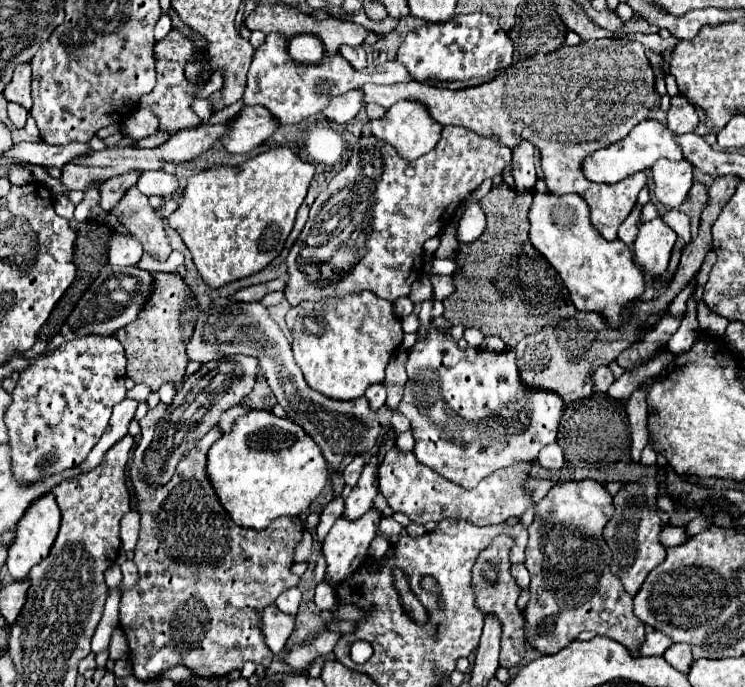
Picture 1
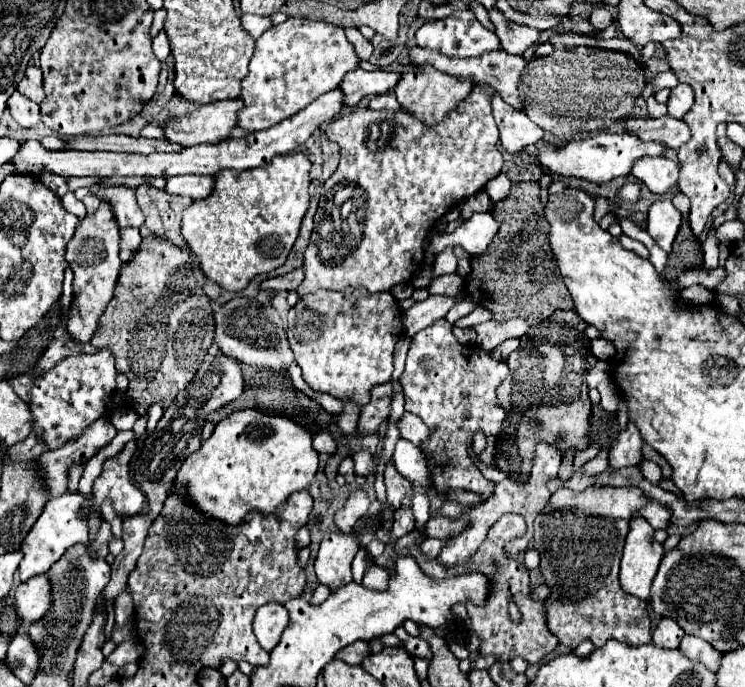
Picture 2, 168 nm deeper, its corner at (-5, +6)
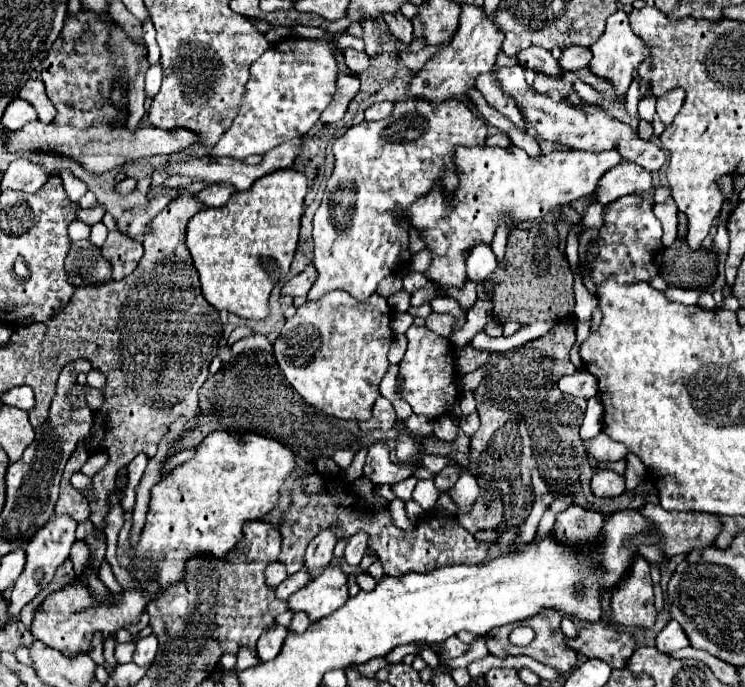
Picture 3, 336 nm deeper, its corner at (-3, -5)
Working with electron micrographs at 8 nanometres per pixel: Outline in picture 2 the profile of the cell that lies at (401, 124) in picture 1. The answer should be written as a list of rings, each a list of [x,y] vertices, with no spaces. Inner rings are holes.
[[[421,67],[419,73],[403,73],[401,81],[397,83],[395,97],[399,99],[401,107],[413,115],[417,121],[421,121],[425,127],[439,125],[451,111],[457,109],[457,105],[471,93],[471,85],[467,81],[461,81],[457,77],[451,77],[447,73],[441,73],[433,67]]]

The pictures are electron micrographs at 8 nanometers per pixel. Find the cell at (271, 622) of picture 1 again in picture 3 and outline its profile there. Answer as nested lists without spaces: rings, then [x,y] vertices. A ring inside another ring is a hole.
[[[273,626],[267,632],[263,632],[263,636],[259,636],[259,640],[257,640],[259,660],[267,662],[267,660],[277,658],[281,652],[281,646],[285,642],[285,636],[287,636],[287,630],[283,626]]]

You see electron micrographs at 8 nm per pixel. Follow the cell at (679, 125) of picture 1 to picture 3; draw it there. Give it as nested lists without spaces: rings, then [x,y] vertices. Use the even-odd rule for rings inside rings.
[[[673,88],[667,94],[657,98],[657,114],[667,126],[679,114],[679,108],[683,106],[683,96],[685,96],[685,92],[681,88]]]

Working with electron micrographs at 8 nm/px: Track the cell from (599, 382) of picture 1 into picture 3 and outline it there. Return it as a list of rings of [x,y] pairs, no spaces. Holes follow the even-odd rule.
[[[577,370],[575,374],[559,380],[559,390],[563,394],[579,396],[579,398],[589,400],[597,392],[597,382],[595,382],[595,376],[591,376],[587,370]]]

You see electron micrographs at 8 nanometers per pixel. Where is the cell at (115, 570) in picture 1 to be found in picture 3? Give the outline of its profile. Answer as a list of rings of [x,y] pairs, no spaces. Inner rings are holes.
[[[61,516],[61,518],[53,518],[49,524],[45,524],[33,538],[31,542],[25,546],[25,552],[27,552],[27,564],[25,564],[25,570],[23,574],[19,576],[19,580],[15,582],[15,588],[11,592],[11,598],[9,598],[9,614],[11,616],[19,616],[21,608],[25,604],[29,604],[41,590],[45,590],[49,586],[49,582],[53,580],[53,574],[55,570],[59,568],[59,564],[63,564],[69,556],[69,550],[75,542],[75,526],[77,522],[69,516]]]

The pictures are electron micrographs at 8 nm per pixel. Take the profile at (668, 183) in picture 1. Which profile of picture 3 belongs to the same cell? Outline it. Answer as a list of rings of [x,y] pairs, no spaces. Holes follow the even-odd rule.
[[[621,160],[615,168],[607,170],[603,178],[599,180],[597,190],[595,190],[595,200],[607,206],[609,202],[621,196],[635,194],[635,192],[647,192],[647,190],[651,190],[651,174],[643,170],[641,166]]]

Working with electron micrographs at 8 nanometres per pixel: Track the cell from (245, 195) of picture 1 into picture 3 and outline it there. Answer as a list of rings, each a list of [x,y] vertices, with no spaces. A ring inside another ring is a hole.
[[[279,170],[259,178],[249,190],[233,194],[221,208],[203,208],[187,226],[187,248],[199,272],[205,300],[247,320],[269,316],[269,294],[287,276],[293,262],[307,178],[295,170]]]

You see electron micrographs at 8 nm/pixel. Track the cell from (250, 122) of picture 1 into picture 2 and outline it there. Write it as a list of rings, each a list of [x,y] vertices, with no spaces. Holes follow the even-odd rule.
[[[241,99],[203,105],[189,115],[169,121],[165,125],[165,135],[169,141],[183,147],[225,141],[237,127],[237,115],[243,107],[245,103]]]

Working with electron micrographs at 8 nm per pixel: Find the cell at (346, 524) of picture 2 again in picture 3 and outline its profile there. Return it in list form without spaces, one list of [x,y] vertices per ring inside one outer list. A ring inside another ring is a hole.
[[[323,530],[319,536],[315,536],[305,552],[305,568],[307,570],[319,570],[331,564],[333,560],[333,548],[337,540],[333,530]]]

